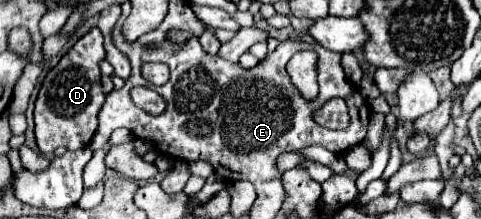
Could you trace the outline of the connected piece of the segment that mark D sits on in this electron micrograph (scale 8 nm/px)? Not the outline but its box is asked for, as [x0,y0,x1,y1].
[34,28,106,154]

